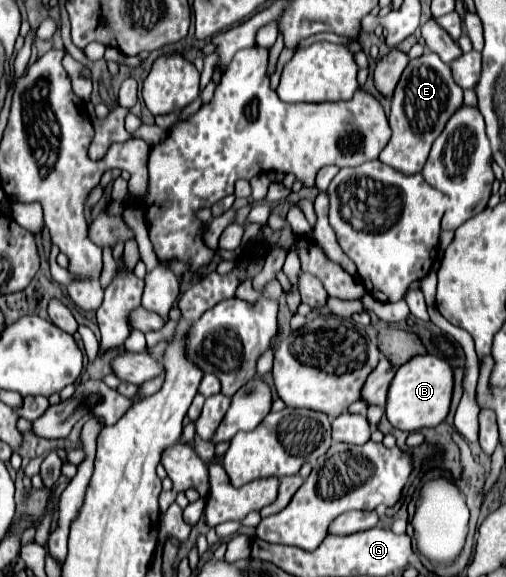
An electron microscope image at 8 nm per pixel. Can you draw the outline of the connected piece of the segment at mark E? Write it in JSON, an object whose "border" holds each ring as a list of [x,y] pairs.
{"border":[[[425,51],[425,55],[411,59],[393,95],[389,115],[393,135],[385,145],[385,149],[381,151],[379,161],[407,175],[421,173],[433,141],[439,137],[447,119],[459,109],[461,103],[463,103],[463,89],[459,89],[459,85],[451,79],[449,65],[439,61],[439,57],[431,51]]]}

